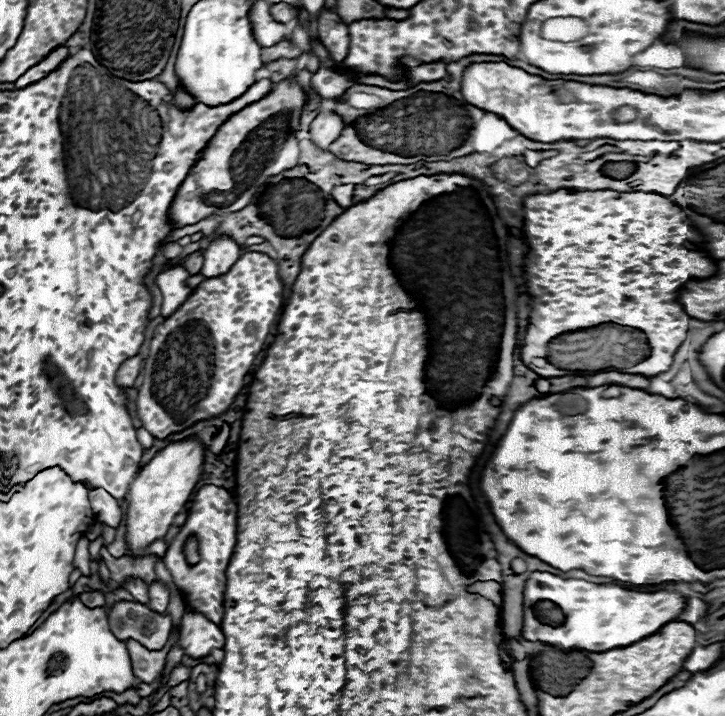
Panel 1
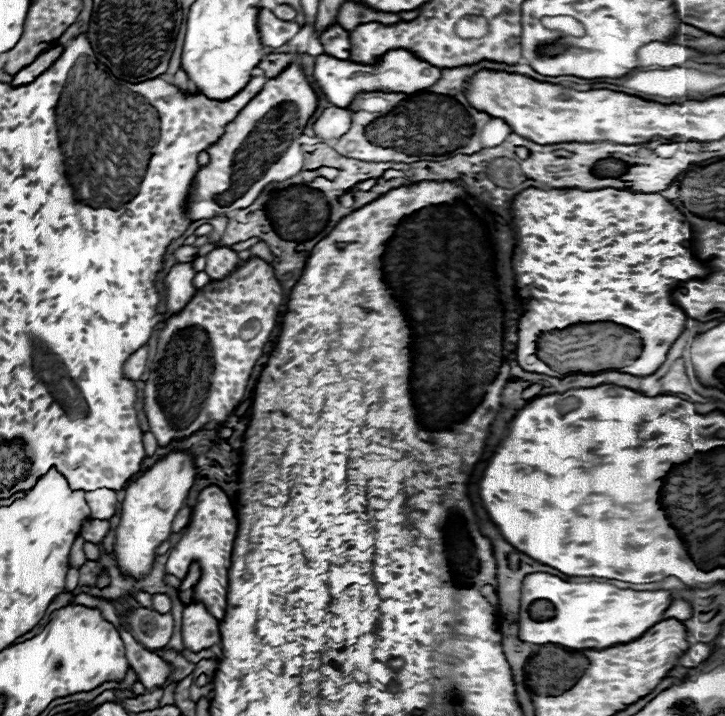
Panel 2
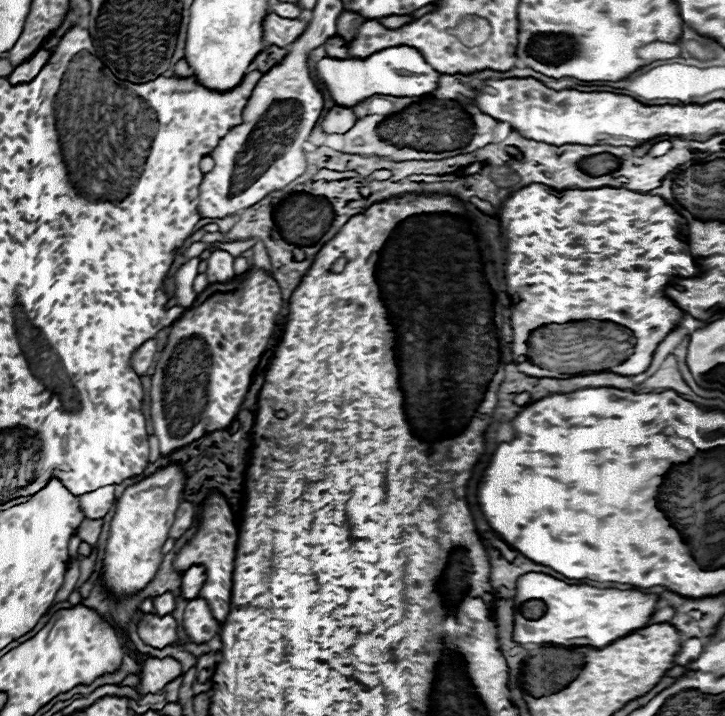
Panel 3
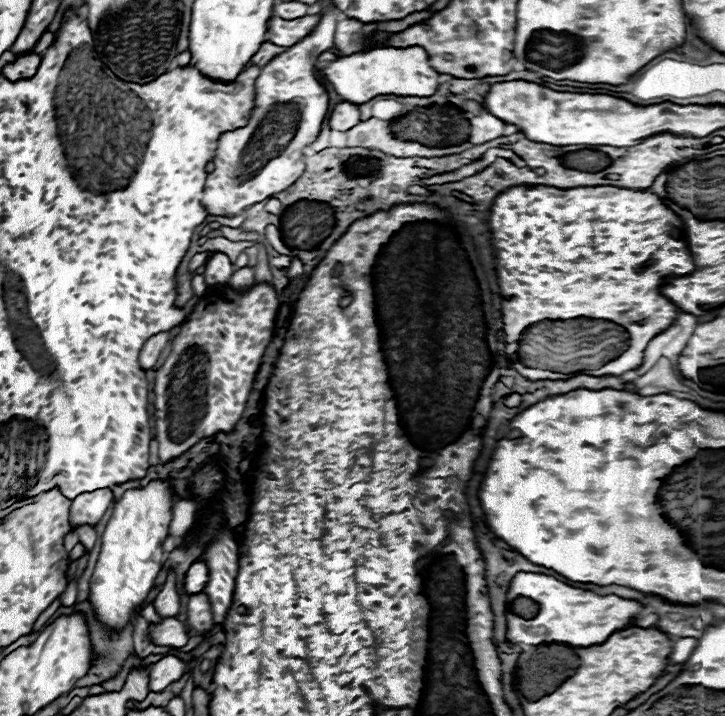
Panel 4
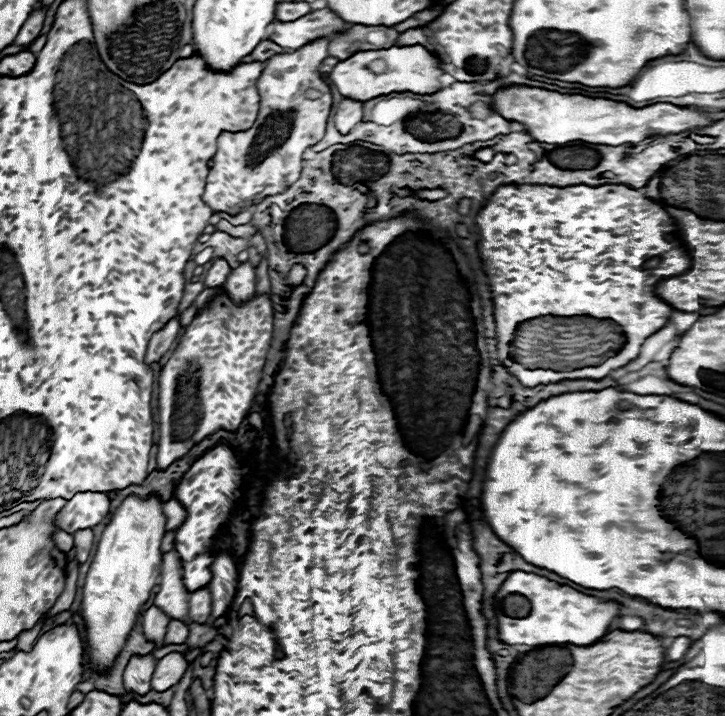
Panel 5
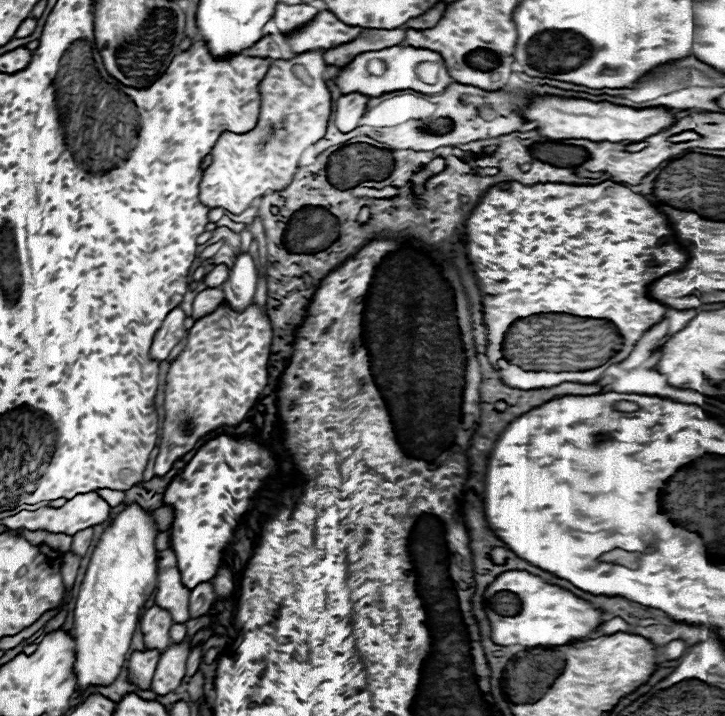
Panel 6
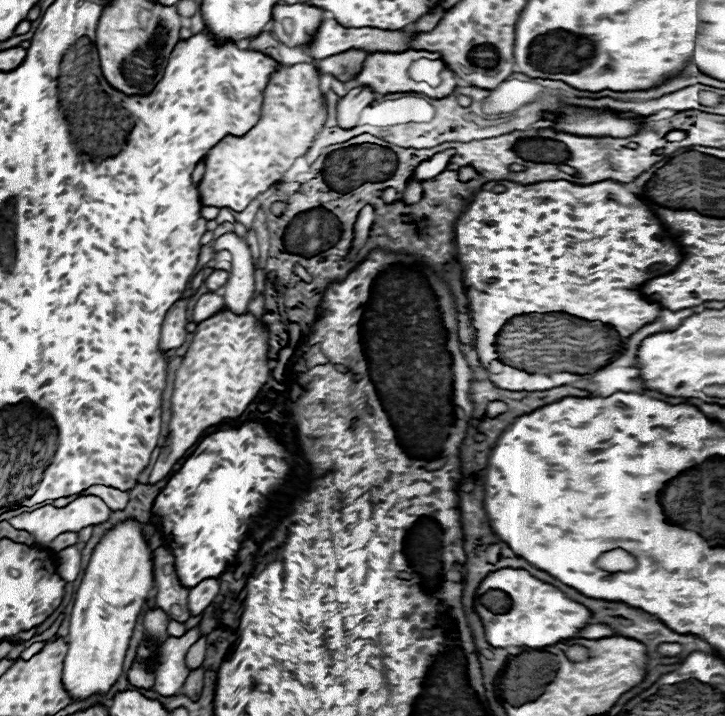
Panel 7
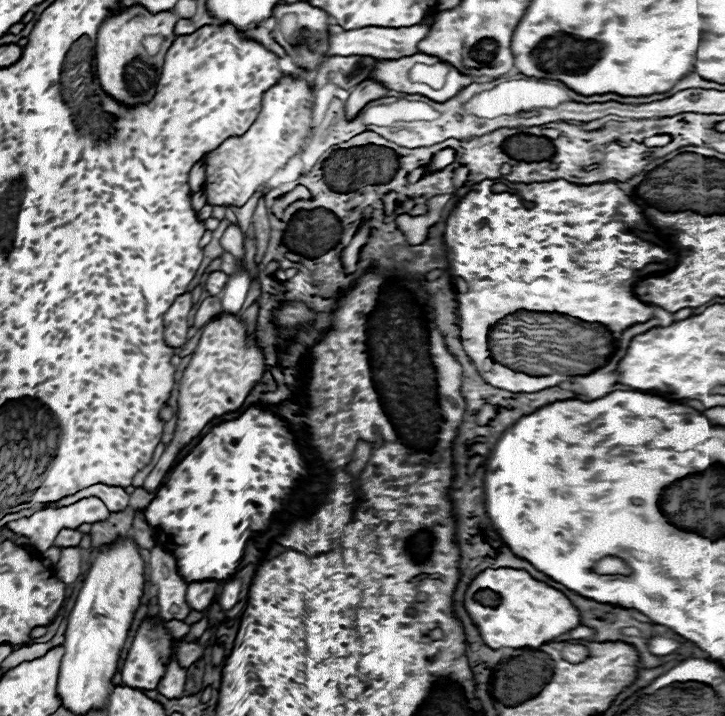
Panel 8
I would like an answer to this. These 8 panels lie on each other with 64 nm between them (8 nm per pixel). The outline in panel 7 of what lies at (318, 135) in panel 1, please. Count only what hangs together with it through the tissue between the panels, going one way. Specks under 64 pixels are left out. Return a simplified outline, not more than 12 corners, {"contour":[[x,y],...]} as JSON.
{"contour":[[352,88],[338,102],[338,126],[356,126],[360,112],[374,102],[368,88]]}

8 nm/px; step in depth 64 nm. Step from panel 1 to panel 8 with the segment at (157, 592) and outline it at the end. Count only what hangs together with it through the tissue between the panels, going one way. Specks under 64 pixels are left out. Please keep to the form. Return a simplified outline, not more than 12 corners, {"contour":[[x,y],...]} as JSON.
{"contour":[[154,546],[150,582],[158,586],[164,620],[190,614],[186,582],[170,552]]}

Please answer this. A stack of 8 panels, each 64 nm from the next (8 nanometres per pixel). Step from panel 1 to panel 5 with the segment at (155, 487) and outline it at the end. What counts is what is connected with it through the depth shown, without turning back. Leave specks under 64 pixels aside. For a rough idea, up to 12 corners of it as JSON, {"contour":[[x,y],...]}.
{"contour":[[156,494],[112,514],[84,584],[86,642],[108,670],[158,584]]}

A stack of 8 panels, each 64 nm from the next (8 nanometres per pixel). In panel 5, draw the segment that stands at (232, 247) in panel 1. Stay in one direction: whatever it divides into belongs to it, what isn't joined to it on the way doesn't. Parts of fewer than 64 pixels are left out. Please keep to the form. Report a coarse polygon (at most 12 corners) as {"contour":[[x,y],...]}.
{"contour":[[216,258],[204,274],[208,288],[226,282],[232,268],[224,258]]}

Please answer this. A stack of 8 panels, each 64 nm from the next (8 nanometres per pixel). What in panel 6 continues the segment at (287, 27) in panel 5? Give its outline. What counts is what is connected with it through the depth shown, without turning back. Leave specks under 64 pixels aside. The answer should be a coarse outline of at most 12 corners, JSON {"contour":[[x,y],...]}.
{"contour":[[330,10],[292,34],[280,34],[294,52],[334,48],[360,28],[342,24]]}

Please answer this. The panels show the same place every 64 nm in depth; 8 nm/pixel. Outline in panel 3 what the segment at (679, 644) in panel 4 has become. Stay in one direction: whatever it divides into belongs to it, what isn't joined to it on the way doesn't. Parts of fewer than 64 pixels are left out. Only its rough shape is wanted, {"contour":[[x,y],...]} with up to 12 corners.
{"contour":[[698,638],[682,642],[674,662],[680,666],[698,660],[702,642]]}

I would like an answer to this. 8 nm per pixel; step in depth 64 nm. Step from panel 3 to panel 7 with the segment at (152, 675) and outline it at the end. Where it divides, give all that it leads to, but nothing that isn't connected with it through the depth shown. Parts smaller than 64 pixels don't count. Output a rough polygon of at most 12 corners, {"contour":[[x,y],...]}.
{"contour":[[198,628],[168,638],[156,660],[154,692],[174,696],[188,678],[186,652]]}

